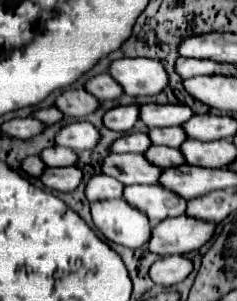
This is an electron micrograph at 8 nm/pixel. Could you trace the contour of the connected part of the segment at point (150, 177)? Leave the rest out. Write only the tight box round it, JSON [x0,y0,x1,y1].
[102,154,162,184]

